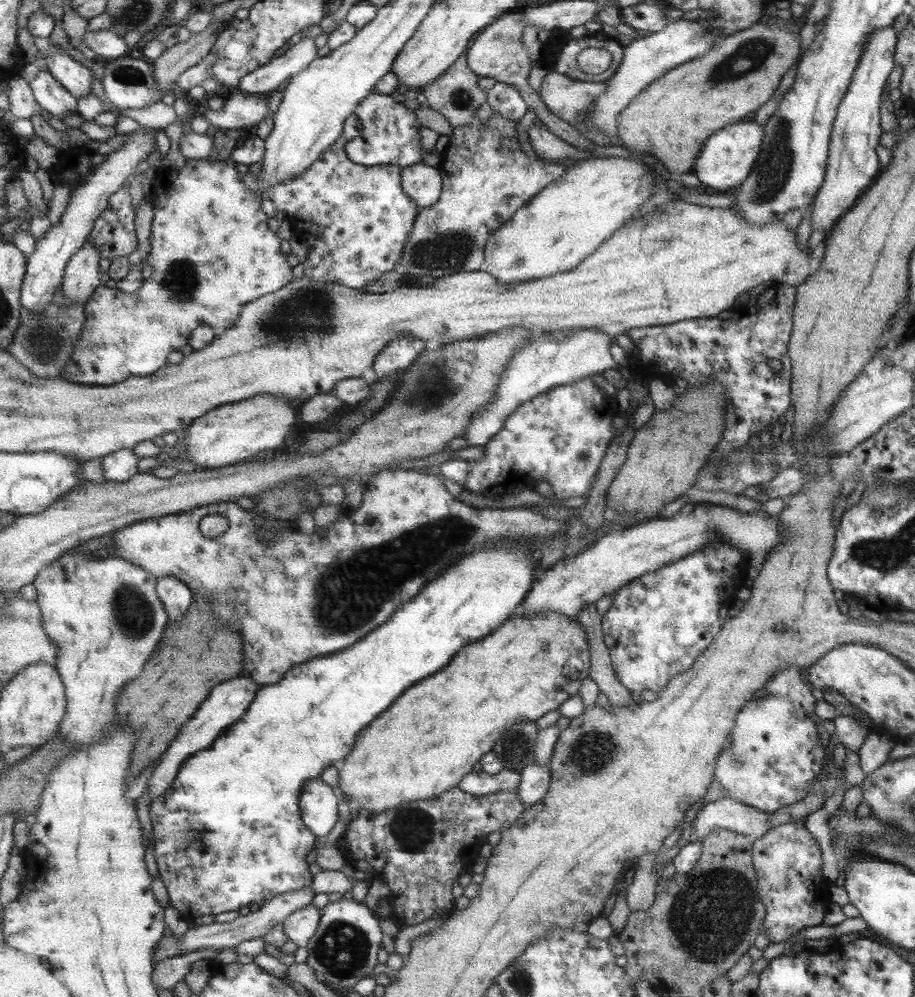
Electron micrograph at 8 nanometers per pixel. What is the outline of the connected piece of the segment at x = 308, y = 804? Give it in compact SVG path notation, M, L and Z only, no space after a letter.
M321 778L309 780L300 796L303 822L319 837L326 837L339 820L337 789L327 786Z

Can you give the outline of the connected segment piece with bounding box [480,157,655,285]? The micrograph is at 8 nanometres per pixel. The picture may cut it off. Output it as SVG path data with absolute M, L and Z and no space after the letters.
M590 157L575 161L563 176L549 183L528 200L524 207L517 210L512 218L489 238L484 248L484 265L480 271L491 275L496 282L512 285L515 282L545 279L577 268L577 265L593 255L625 221L630 220L636 208L650 195L650 188L655 182L645 167L645 164L621 157Z

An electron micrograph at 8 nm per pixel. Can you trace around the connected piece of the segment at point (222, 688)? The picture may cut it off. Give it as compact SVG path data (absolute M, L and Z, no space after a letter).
M242 676L213 687L208 699L204 700L201 708L197 710L197 714L185 724L183 730L179 731L179 736L175 738L173 744L167 748L167 752L156 764L152 777L148 782L149 795L155 798L155 796L167 793L177 781L177 776L179 776L185 761L197 752L206 752L220 738L223 731L242 720L259 688L261 688L261 685L254 680Z

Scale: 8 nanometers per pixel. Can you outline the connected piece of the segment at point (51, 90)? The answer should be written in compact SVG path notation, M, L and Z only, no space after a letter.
M44 68L30 83L37 102L57 120L65 120L69 114L79 115L79 99L68 91L54 76Z

